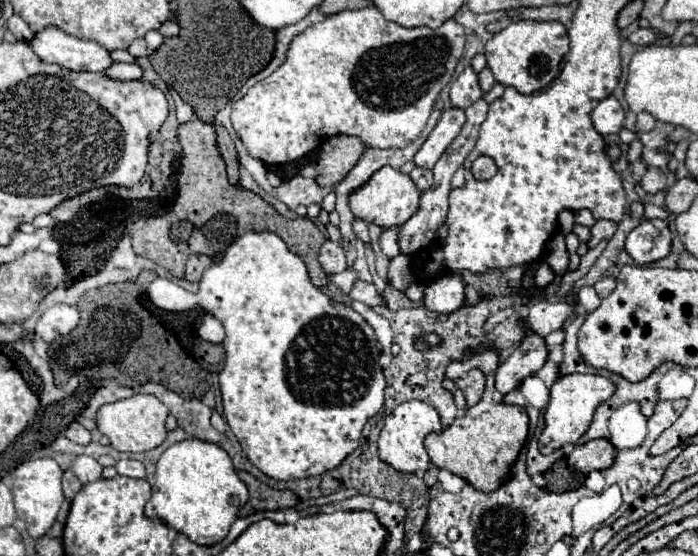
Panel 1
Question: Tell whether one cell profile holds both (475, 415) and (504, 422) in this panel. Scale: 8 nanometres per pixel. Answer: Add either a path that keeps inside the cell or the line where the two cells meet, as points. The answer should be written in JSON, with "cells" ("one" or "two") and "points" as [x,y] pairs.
{"cells":"one","points":[[487,405]]}

